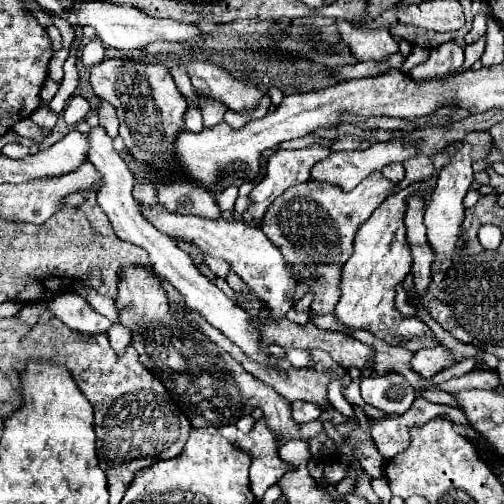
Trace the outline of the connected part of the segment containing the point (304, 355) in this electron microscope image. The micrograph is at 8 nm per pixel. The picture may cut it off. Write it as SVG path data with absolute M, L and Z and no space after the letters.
M285 349L285 359L293 363L293 367L305 367L311 361L307 351L291 351L291 349Z

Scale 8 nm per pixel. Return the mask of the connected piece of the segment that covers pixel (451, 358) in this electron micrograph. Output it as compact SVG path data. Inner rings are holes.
M437 345L433 349L421 349L415 353L413 361L411 361L411 369L417 371L419 375L431 379L435 377L439 371L453 367L457 361L455 353L443 345Z

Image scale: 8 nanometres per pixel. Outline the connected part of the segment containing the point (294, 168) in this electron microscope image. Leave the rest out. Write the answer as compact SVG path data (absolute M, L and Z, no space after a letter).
M313 145L313 147L305 147L305 149L293 149L293 151L283 151L283 149L277 149L271 159L267 161L267 175L255 185L255 189L249 193L249 197L253 199L253 205L247 209L247 213L243 215L243 219L249 223L253 219L261 219L267 211L267 207L273 203L275 197L279 197L287 187L293 187L293 185L299 185L299 183L305 183L309 181L309 169L331 155L331 147L325 147L325 145Z

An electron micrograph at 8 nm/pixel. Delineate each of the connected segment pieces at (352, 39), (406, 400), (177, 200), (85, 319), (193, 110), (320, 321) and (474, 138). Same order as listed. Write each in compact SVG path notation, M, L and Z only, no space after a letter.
M341 21L339 33L357 61L385 61L389 55L399 51L389 29L357 29L347 21Z
M355 369L355 375L351 377L361 381L361 395L365 403L389 415L403 415L415 399L415 389L399 373L361 377L361 371Z
M169 181L169 185L157 185L155 191L159 203L173 213L207 219L221 217L221 209L215 205L213 195L205 193L205 189L197 189L197 185L189 185L189 181Z
M65 293L47 303L47 309L61 319L69 329L81 333L101 333L111 327L111 321L91 309L91 305L77 293Z
M189 105L187 117L185 117L185 129L187 129L187 131L201 131L201 129L203 129L201 123L203 123L203 121L201 121L201 111L199 111L197 107Z
M311 311L311 323L313 323L315 327L319 327L319 329L329 329L329 331L335 331L335 329L337 329L337 321L335 321L335 317L333 317L331 313L327 313L327 315L317 315L317 313Z
M483 131L469 133L461 143L469 143L471 145L471 159L472 161L477 161L487 157L493 140L489 131Z

